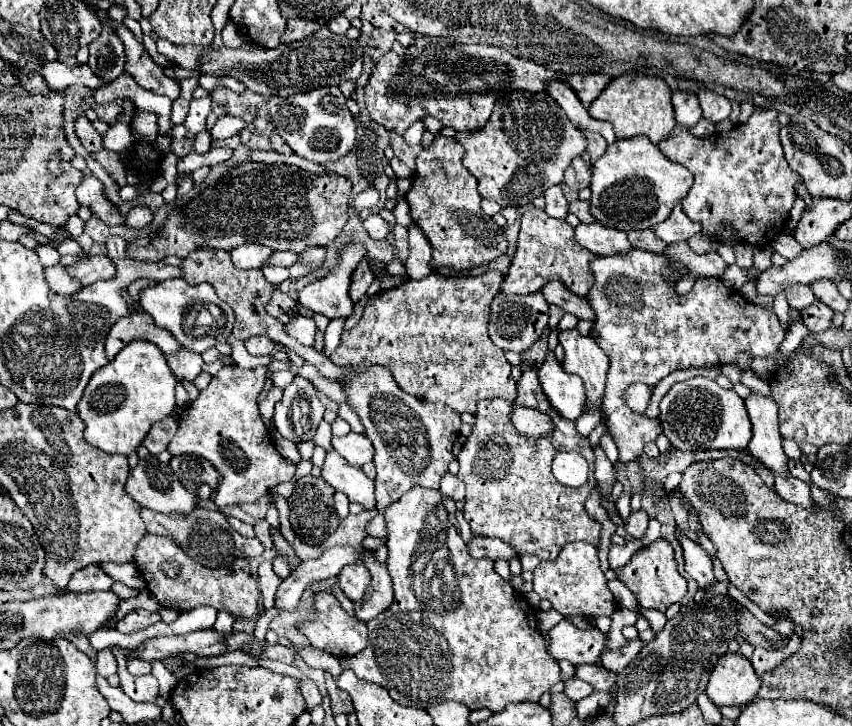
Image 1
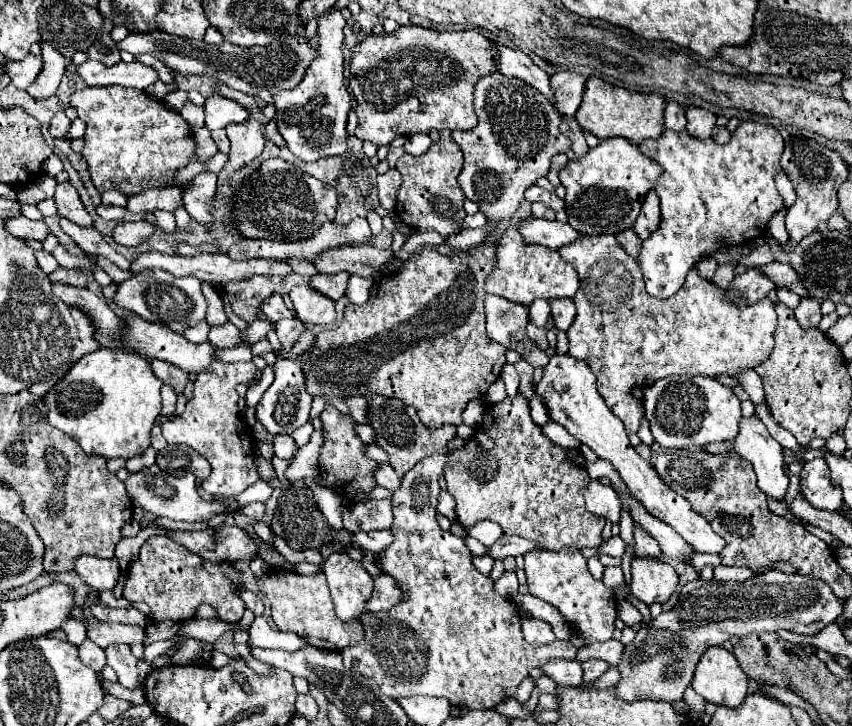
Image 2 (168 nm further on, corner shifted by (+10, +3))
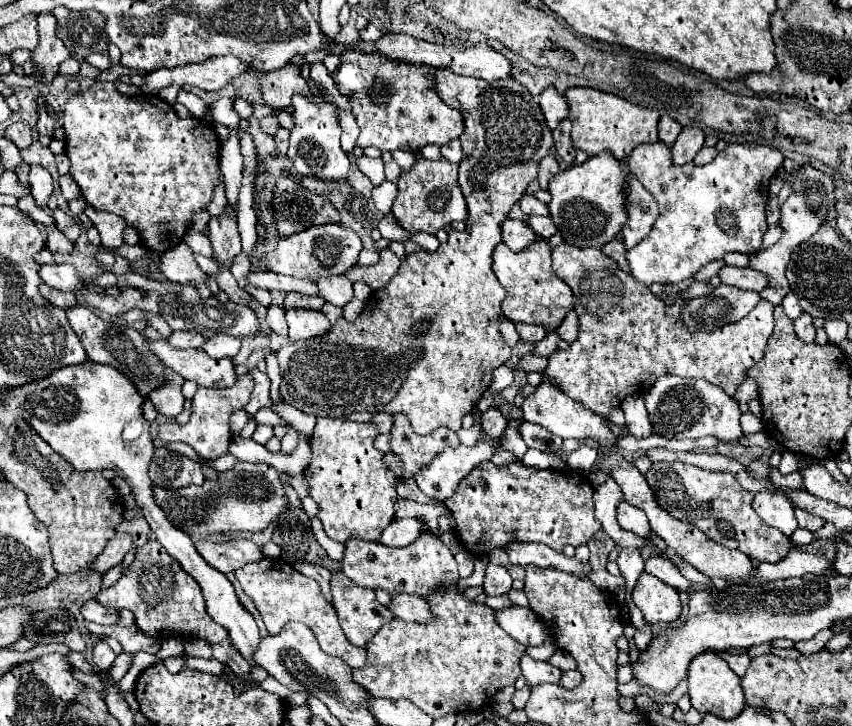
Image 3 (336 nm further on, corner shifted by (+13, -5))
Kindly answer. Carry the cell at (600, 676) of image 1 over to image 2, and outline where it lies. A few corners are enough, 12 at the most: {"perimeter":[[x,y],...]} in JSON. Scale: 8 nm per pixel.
{"perimeter":[[549,660],[541,670],[561,686],[581,686],[577,660]]}

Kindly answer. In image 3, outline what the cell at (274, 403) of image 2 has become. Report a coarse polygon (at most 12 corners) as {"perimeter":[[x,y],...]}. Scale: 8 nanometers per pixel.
{"perimeter":[[258,424],[252,438],[266,444],[274,436],[274,426]]}

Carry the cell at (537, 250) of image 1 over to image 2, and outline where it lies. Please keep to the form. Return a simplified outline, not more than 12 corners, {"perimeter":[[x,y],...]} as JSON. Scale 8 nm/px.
{"perimeter":[[509,226],[485,290],[531,306],[573,298],[579,276],[557,250]]}

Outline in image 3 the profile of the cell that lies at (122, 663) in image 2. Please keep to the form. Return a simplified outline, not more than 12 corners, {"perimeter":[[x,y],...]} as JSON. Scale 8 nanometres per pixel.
{"perimeter":[[106,642],[94,646],[94,664],[108,670],[116,654]]}

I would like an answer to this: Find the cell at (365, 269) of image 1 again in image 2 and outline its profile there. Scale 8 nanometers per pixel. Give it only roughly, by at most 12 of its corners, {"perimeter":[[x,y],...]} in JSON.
{"perimeter":[[317,274],[307,284],[331,300],[345,294],[349,274]]}

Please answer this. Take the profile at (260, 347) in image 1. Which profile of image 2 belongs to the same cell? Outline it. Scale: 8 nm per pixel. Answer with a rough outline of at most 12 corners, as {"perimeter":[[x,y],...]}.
{"perimeter":[[231,322],[209,328],[215,348],[243,344],[239,328]]}

